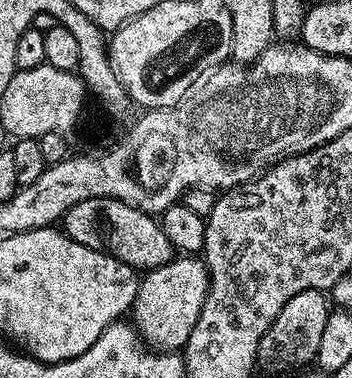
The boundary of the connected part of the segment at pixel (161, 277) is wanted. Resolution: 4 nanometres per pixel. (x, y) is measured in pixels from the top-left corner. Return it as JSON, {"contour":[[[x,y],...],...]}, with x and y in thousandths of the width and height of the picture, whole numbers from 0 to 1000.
{"contour":[[[509,675],[457,706],[415,714],[403,725],[378,810],[378,831],[384,828],[378,857],[395,873],[395,889],[440,929],[517,926],[531,910],[537,886],[548,886],[548,865],[560,865],[560,833],[571,833],[571,812],[582,802],[591,759],[588,704],[554,675]]]}

